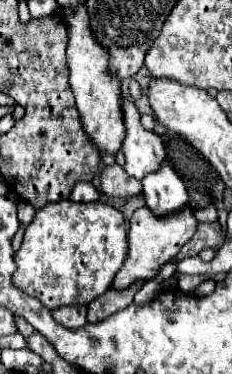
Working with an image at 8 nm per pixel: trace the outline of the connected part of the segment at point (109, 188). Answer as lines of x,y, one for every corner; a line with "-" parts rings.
115,164
115,166
103,168
101,188
103,188
103,194
107,194
113,200
127,200
141,192
141,182
137,178
127,176
127,172
119,164

